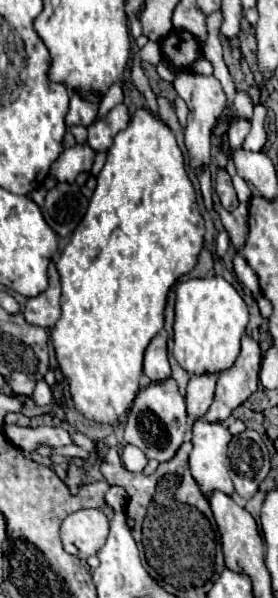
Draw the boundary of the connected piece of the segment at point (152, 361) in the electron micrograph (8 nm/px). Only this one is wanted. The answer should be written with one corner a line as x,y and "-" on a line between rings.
160,332
152,338
144,352
144,376
150,382
156,380
166,380
172,376
170,362
168,362
168,352
166,352
166,334

